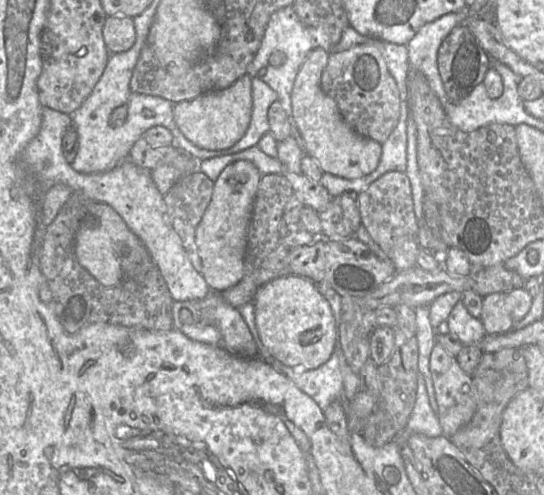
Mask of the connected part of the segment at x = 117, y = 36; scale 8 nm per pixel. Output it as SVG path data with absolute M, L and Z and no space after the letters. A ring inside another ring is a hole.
M107 16L102 34L110 53L125 52L136 39L134 20L130 17Z

